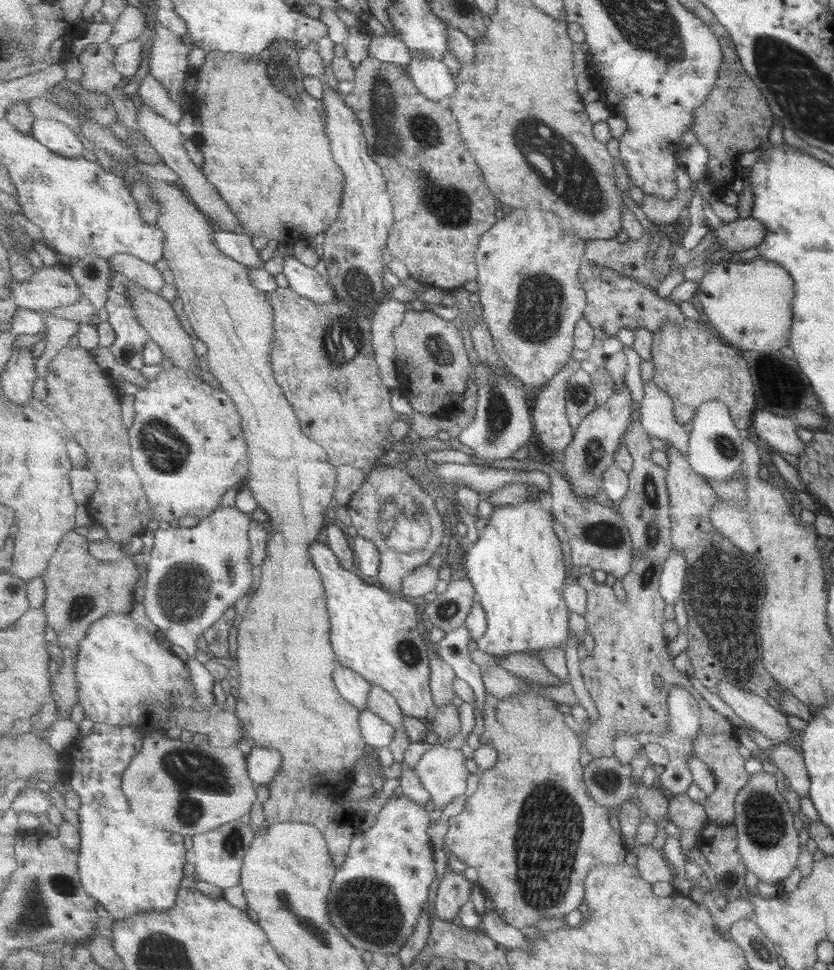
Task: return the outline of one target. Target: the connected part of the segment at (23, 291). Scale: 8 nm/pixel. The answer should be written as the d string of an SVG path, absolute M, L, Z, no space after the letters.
M44 266L26 282L12 284L18 306L36 310L44 315L53 308L70 306L85 296L85 288L76 276L60 266Z

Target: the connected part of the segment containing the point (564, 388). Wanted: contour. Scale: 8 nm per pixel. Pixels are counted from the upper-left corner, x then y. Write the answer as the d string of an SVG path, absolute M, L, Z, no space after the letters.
M572 360L559 375L541 388L534 400L533 418L535 420L536 430L540 435L541 441L545 445L545 450L562 457L565 450L575 442L576 429L572 426L568 416L568 402L566 394L568 394L568 385L570 385L570 377L582 369L580 361Z

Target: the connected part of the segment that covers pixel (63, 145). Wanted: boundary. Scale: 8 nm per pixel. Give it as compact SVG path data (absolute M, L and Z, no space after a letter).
M38 119L34 125L33 135L48 148L65 157L80 158L87 150L80 136L60 120Z

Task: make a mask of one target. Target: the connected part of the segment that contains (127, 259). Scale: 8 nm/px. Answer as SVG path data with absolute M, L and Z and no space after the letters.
M126 253L114 255L110 262L114 266L114 270L120 271L128 279L148 287L152 292L162 294L162 290L166 286L166 279L157 265L150 264L136 255Z

